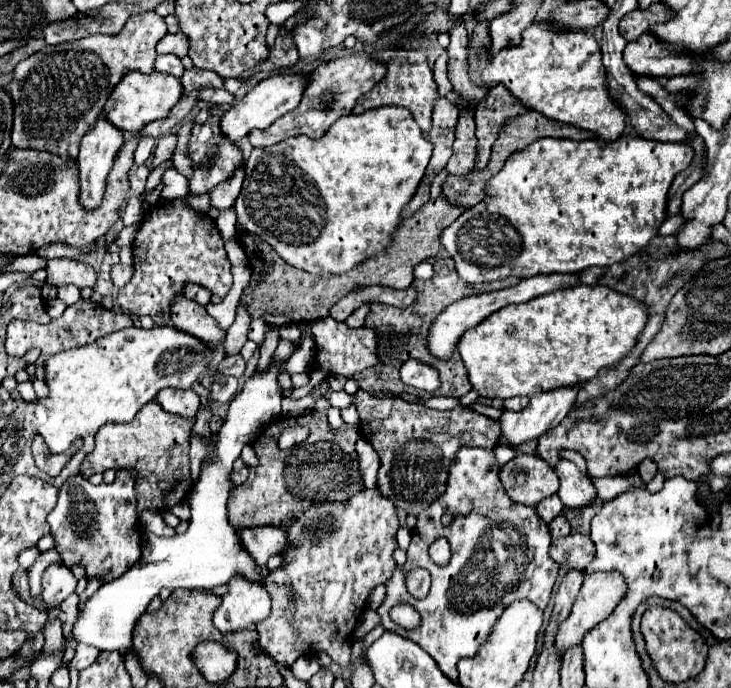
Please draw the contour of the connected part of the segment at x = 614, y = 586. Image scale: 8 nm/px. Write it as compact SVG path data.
M585 573L585 579L583 579L583 585L581 585L581 591L579 591L579 597L573 605L573 611L571 615L561 623L559 627L559 633L557 633L557 649L559 651L565 651L569 649L571 645L577 645L583 641L583 635L595 627L599 621L607 619L613 609L615 609L615 603L619 603L627 593L627 583L623 579L621 573Z

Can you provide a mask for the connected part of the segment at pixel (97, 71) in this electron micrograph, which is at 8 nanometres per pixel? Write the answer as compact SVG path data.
M147 11L129 17L119 35L91 35L73 43L45 45L21 61L13 69L11 83L5 85L15 105L13 145L77 159L81 137L95 125L119 79L129 71L155 71L155 45L163 35L167 35L163 17Z

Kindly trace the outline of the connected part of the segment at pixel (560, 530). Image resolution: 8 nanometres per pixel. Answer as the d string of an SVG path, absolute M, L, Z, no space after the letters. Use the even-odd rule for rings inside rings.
M561 513L559 517L555 517L551 523L549 523L549 531L551 531L551 537L553 539L559 539L559 537L565 537L569 535L569 521L565 517L565 513Z

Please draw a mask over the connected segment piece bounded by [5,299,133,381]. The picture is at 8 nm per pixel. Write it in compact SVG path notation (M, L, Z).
M79 299L77 303L69 305L61 317L53 319L51 323L47 325L39 325L39 323L33 323L33 321L11 321L7 325L7 353L13 355L13 357L21 357L25 351L37 347L41 349L41 355L39 359L35 361L35 367L37 367L37 377L43 381L43 367L45 367L45 361L59 353L59 351L65 351L69 347L81 347L81 345L89 345L93 343L95 339L99 337L105 337L113 331L119 331L119 329L125 329L125 327L131 327L131 317L125 315L125 313L111 313L107 309L103 309L101 305L97 303L91 303L91 301L85 301L85 299Z

